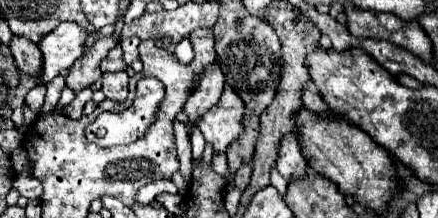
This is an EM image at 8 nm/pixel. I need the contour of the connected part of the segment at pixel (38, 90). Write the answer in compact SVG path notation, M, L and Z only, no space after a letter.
M35 85L29 93L27 93L27 103L29 107L36 113L44 103L45 98L45 85Z

